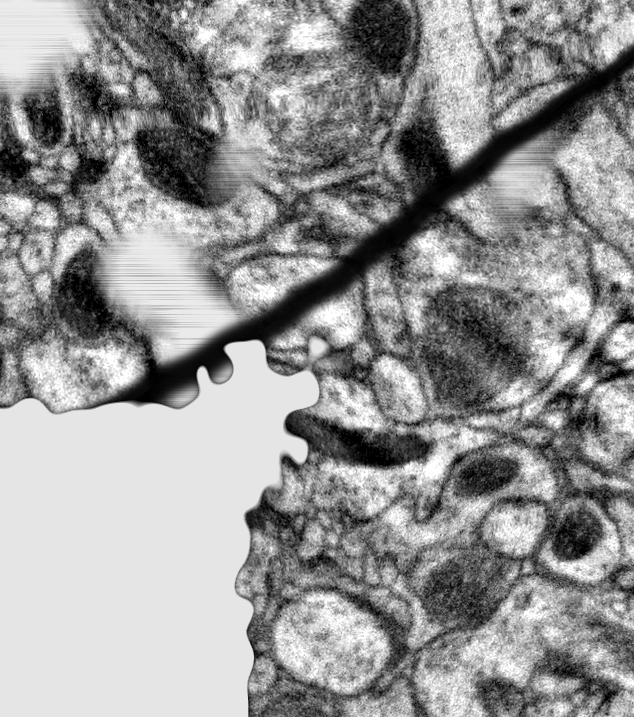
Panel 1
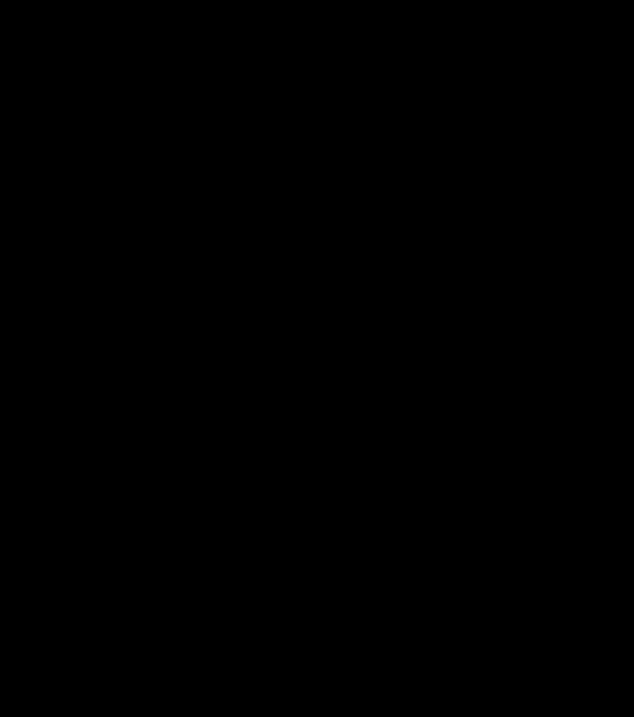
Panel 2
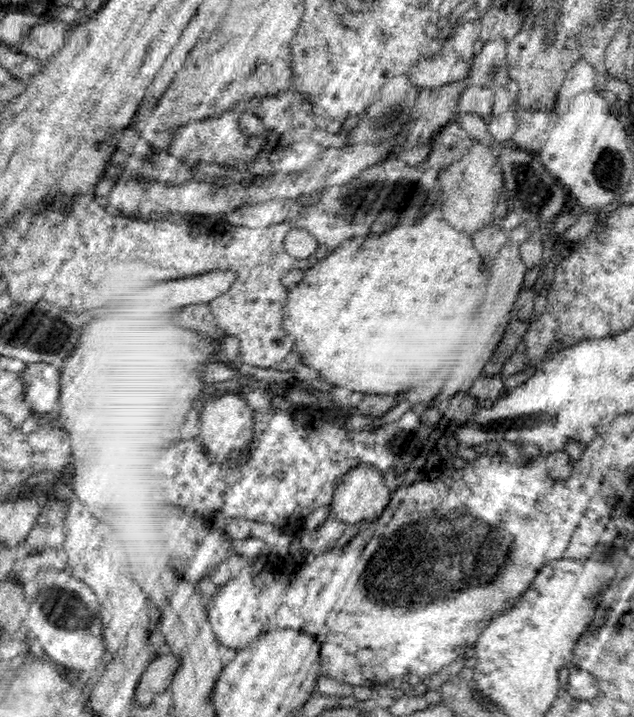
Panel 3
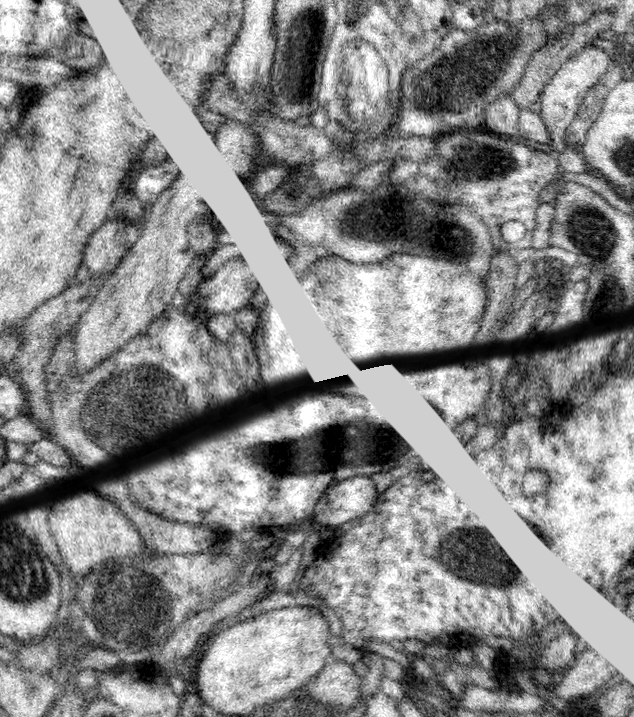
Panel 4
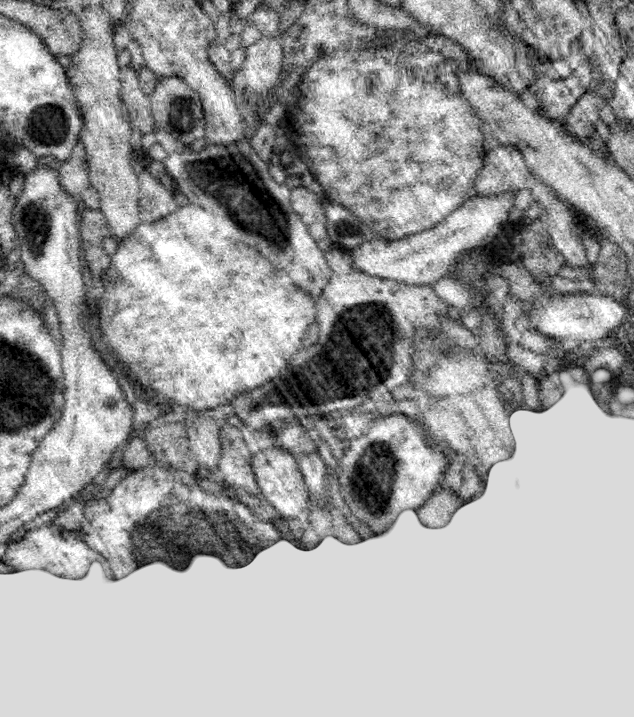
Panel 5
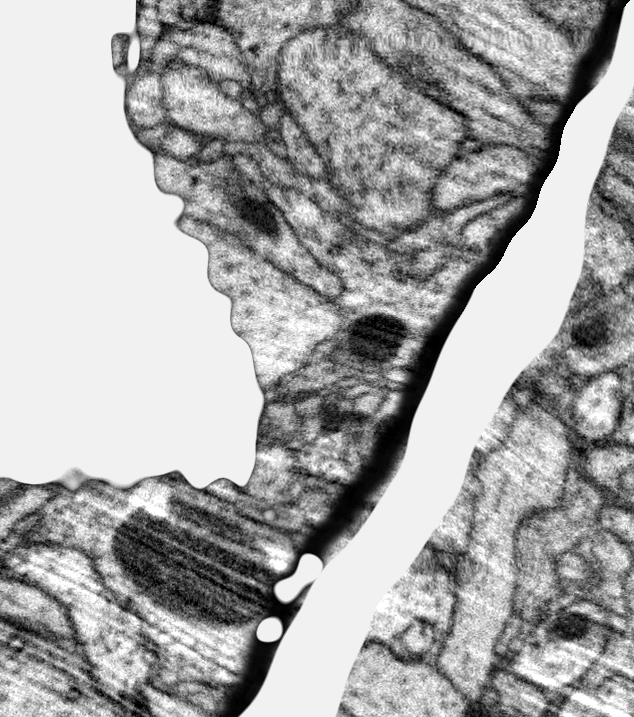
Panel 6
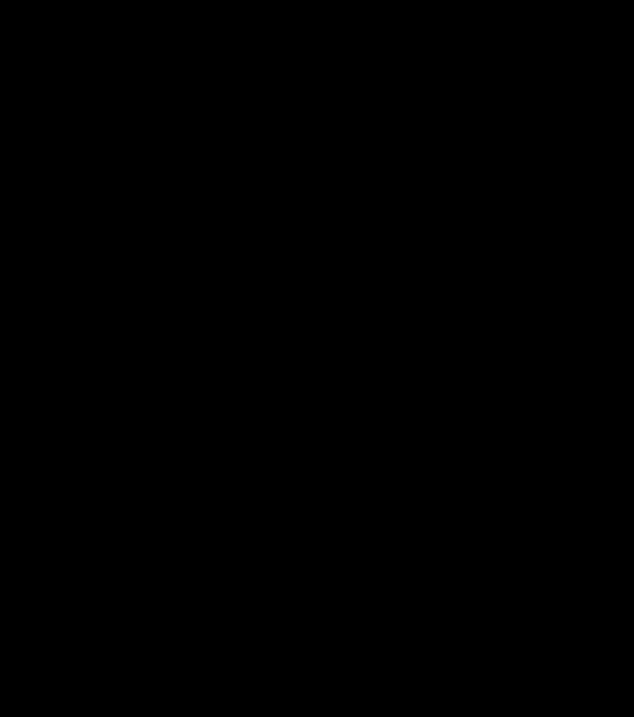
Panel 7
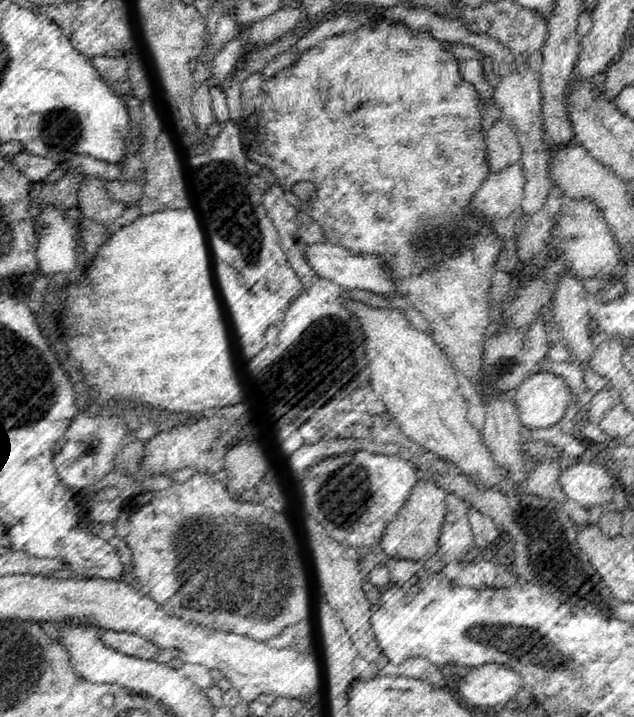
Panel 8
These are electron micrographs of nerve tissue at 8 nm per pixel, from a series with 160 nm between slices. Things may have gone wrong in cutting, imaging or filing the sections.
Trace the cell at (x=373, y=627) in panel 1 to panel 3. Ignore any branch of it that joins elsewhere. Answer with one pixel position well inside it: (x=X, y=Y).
(x=271, y=680)

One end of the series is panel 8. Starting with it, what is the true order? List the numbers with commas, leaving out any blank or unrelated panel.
8, 5, 6, 3, 4, 1

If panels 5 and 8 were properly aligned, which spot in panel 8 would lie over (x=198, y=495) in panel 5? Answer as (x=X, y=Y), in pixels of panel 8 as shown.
(x=228, y=488)

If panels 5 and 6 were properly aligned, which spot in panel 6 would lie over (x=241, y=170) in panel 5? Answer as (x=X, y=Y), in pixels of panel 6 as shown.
(x=222, y=160)

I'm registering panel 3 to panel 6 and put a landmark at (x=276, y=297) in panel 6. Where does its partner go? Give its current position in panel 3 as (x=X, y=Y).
(x=366, y=292)

